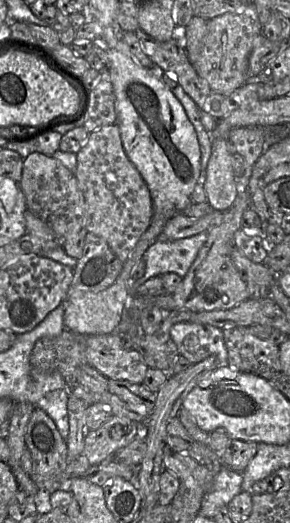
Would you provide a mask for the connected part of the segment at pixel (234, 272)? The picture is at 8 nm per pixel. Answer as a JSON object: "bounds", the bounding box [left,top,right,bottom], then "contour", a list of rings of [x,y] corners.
{"bounds":[172,184,250,312],"contour":[[[249,184],[247,191],[238,192],[233,206],[224,212],[222,222],[207,231],[207,241],[199,251],[181,285],[172,294],[173,310],[207,312],[233,308],[249,299],[247,283],[241,278],[231,254],[235,248],[235,233],[242,228],[244,212],[250,208]]]}

